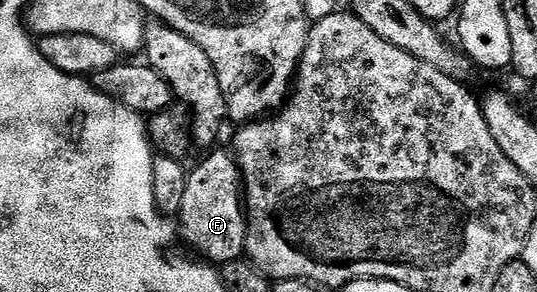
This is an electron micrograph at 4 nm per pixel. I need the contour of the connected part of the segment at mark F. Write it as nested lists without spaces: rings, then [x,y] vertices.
[[[222,147],[214,148],[212,151],[206,152],[204,154],[205,157],[202,159],[201,162],[198,163],[197,166],[190,168],[188,170],[189,178],[187,179],[187,188],[185,193],[183,194],[183,204],[180,205],[179,211],[177,212],[175,221],[176,224],[179,226],[179,237],[186,241],[187,244],[190,245],[191,248],[194,249],[196,256],[198,258],[204,259],[208,264],[214,267],[220,267],[226,265],[227,263],[231,263],[232,261],[239,261],[242,260],[243,254],[245,252],[245,207],[243,204],[243,186],[241,184],[241,179],[239,176],[239,170],[237,167],[236,160],[230,152],[228,148],[221,149]]]

